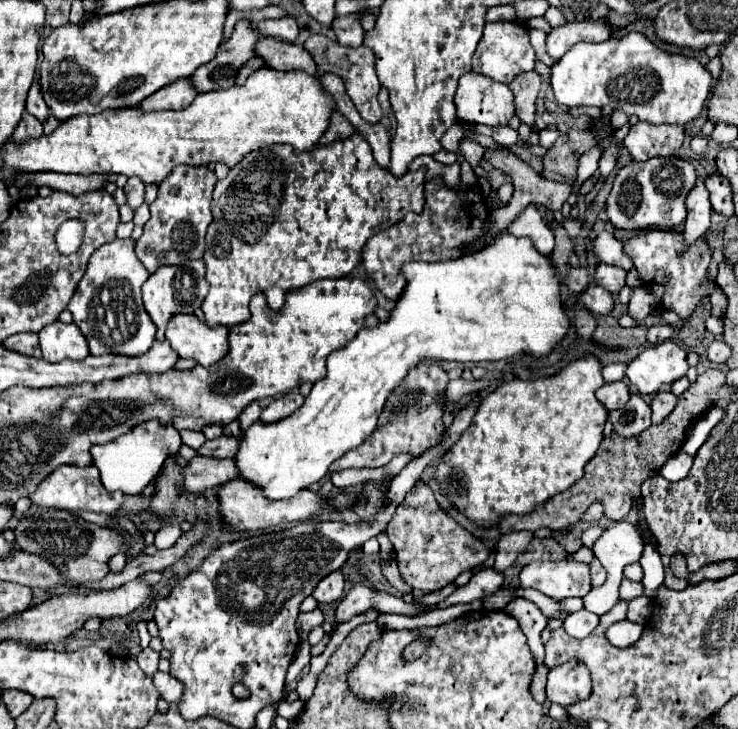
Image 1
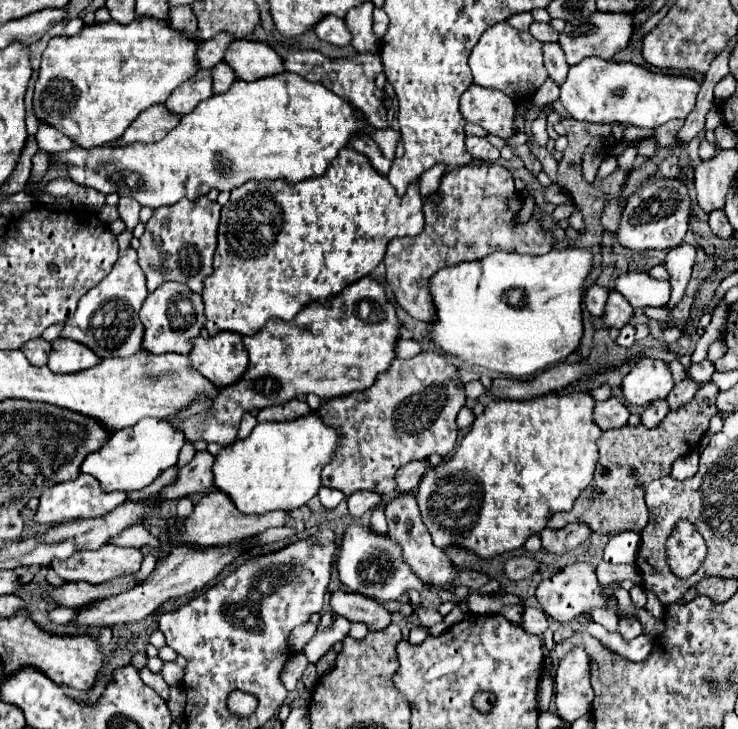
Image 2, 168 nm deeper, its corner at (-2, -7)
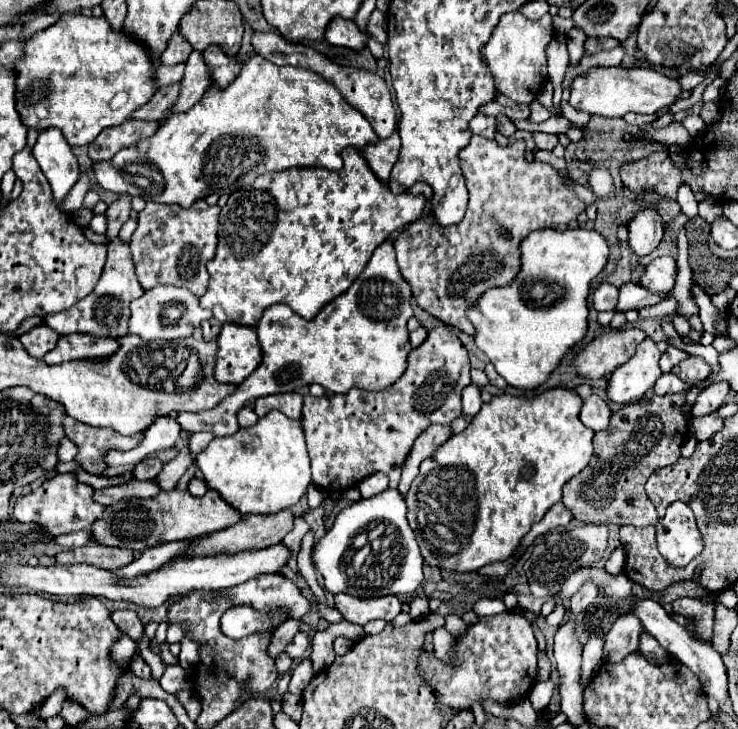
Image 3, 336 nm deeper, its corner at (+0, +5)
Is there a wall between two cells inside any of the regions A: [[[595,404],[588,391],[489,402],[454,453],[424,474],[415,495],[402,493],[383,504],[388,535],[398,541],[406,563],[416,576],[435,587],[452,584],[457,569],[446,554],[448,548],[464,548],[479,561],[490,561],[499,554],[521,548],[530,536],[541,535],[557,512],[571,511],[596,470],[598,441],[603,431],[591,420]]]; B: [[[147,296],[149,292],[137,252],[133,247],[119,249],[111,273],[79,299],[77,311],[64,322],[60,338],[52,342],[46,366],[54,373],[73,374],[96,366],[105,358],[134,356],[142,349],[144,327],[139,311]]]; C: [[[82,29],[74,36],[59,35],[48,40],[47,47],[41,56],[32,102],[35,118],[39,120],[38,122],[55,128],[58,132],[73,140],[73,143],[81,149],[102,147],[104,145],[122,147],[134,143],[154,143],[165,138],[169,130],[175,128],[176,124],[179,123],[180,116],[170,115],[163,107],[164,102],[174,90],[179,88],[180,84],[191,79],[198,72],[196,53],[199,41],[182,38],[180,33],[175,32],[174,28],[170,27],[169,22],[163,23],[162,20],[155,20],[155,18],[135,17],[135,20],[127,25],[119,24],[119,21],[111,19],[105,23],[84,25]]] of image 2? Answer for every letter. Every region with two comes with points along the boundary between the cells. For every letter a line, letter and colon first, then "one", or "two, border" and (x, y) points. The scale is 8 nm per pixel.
A: two, border (415, 495), (414, 498), (421, 521), (429, 533), (431, 542), (445, 551)
B: two, border (60, 337), (79, 341), (102, 358)
C: two, border (162, 106), (156, 105), (144, 110), (111, 144)

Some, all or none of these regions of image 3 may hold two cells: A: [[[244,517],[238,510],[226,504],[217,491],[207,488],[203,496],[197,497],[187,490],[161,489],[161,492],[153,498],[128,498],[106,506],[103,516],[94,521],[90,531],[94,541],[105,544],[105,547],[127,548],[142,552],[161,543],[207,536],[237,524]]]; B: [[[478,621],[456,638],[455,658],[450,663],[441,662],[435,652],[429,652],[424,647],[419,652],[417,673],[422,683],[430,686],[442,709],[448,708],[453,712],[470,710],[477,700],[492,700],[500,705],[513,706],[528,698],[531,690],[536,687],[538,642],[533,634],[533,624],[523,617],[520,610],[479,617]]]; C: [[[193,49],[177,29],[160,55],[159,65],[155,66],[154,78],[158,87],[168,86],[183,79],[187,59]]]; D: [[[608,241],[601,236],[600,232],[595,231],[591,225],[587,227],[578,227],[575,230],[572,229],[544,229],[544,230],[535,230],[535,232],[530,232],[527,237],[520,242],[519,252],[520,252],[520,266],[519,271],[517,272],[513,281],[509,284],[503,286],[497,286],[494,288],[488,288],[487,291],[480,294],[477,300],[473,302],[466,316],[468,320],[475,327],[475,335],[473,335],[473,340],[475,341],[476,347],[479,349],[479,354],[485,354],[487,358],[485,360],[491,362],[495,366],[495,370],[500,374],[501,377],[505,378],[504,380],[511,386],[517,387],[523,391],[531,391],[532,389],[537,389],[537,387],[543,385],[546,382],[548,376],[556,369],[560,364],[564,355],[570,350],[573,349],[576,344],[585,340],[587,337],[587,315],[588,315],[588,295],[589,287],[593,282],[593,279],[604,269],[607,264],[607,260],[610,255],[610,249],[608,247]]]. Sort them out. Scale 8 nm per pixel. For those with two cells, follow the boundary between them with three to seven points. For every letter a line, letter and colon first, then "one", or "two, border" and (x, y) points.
A: one
B: one
C: two, border (185, 63), (171, 64), (158, 65)
D: one

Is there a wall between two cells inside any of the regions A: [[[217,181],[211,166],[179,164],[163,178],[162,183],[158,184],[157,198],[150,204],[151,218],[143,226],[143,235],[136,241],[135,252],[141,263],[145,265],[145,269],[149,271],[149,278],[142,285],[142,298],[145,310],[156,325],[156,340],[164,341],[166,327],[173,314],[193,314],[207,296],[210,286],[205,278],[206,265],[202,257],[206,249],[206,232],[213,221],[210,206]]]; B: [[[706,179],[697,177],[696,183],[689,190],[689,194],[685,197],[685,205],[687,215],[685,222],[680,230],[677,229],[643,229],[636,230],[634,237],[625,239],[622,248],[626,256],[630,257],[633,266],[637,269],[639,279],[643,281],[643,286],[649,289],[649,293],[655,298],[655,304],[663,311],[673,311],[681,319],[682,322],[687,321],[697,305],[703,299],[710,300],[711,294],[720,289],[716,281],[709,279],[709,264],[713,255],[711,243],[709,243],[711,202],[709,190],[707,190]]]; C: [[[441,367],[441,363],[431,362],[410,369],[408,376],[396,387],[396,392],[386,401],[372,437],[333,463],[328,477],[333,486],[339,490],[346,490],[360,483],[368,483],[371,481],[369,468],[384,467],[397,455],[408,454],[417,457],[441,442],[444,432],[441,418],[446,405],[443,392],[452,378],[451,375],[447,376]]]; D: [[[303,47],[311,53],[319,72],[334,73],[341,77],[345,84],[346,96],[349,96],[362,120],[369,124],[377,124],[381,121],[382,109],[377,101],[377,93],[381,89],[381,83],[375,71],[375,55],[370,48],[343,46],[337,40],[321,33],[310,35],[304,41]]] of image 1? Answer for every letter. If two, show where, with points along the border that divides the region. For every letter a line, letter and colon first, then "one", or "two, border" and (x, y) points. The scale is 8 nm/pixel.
A: two, border (201, 259), (189, 258), (179, 263), (163, 264), (149, 274)
B: two, border (681, 228), (687, 243), (692, 243), (702, 234), (707, 234)
C: two, border (368, 468), (348, 467), (330, 473)
D: one

